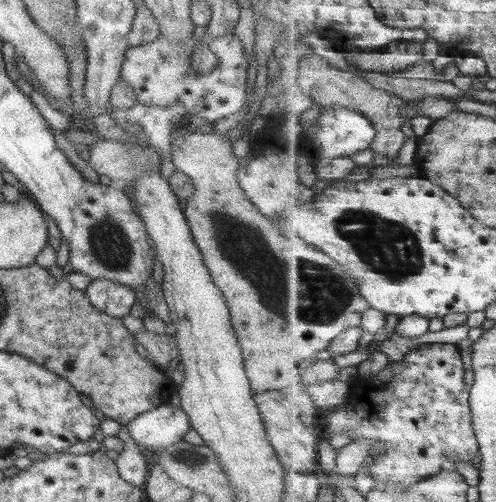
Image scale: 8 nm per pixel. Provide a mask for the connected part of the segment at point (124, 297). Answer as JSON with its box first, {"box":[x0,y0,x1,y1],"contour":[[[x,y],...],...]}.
{"box":[84,279,137,318],"contour":[[[97,279],[91,281],[89,287],[84,292],[93,306],[102,309],[103,313],[107,315],[123,318],[131,312],[131,307],[137,301],[136,291],[109,281],[109,279]]]}

